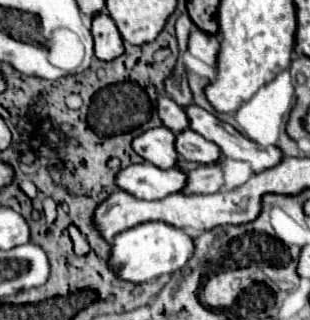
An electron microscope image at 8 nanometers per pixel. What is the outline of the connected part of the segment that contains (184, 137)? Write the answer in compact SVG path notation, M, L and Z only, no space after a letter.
M185 130L185 132L177 134L175 148L177 148L177 154L183 156L185 160L199 162L199 164L215 164L223 158L223 154L221 154L221 150L217 150L215 142L201 138L201 134L197 134L193 130Z

